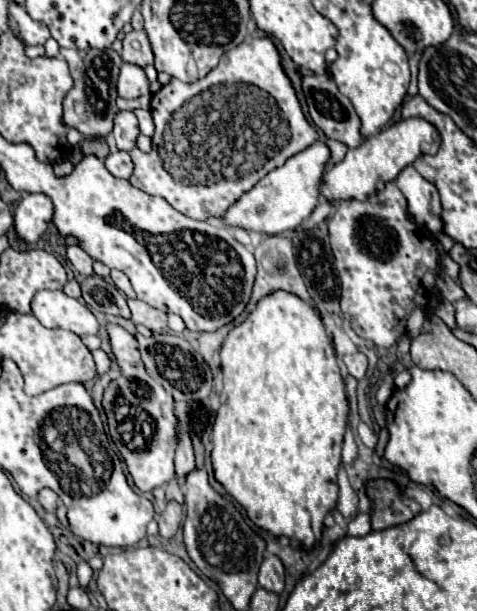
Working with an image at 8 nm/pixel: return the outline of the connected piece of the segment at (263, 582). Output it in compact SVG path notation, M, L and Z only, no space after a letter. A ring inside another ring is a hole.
M266 554L264 562L260 566L258 586L264 590L270 590L270 592L276 592L276 594L280 594L284 590L284 566L276 556Z

